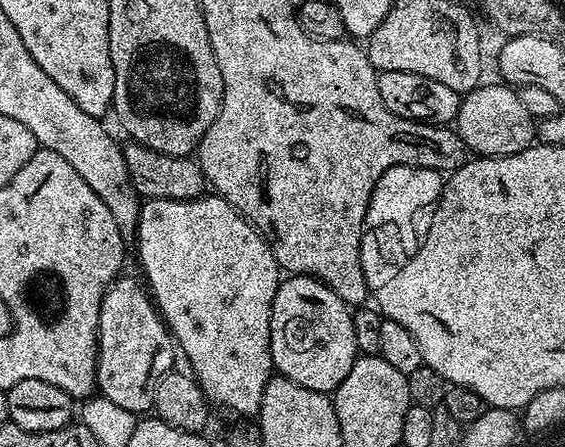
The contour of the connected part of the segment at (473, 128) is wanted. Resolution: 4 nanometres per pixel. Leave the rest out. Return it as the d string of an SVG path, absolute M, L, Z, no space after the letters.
M481 84L461 97L454 129L473 155L502 157L522 152L537 141L537 119L532 118L530 112L526 112L526 107L523 106L522 100L518 100L516 90L511 85L499 85Z

